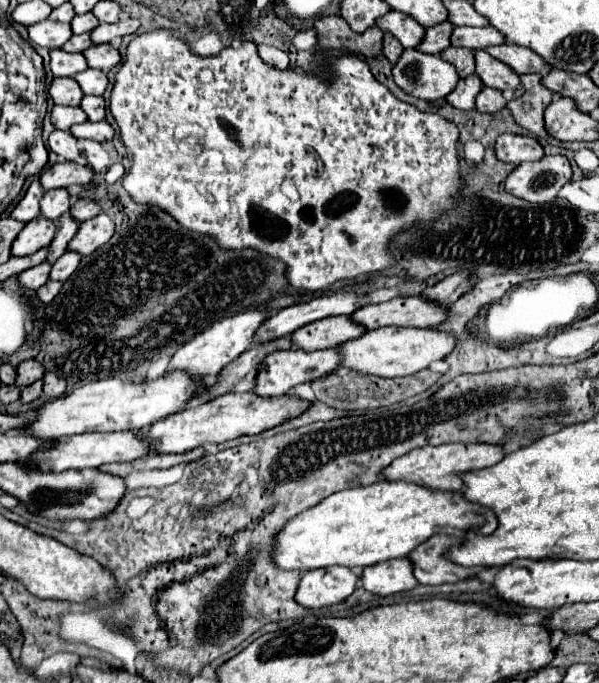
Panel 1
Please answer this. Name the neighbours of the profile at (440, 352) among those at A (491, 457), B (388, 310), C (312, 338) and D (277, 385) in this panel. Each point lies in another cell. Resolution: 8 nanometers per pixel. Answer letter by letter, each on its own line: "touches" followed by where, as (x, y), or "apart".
A: apart
B: touches (399, 325)
C: touches (350, 339)
D: touches (339, 356)

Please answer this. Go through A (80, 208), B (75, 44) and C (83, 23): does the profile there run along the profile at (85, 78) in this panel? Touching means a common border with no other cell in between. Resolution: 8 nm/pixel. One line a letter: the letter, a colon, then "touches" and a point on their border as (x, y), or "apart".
A: apart
B: apart
C: apart

